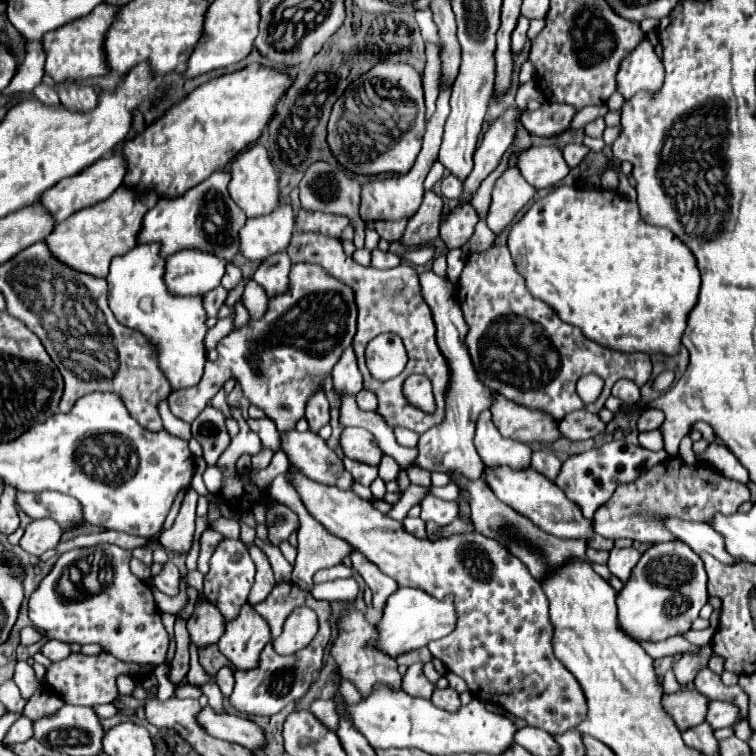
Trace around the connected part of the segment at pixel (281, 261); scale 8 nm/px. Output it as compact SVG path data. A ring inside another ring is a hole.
M280 251L276 255L270 255L264 259L264 263L258 265L254 273L254 281L260 283L268 295L276 295L288 289L288 271L290 271L290 259L286 251Z

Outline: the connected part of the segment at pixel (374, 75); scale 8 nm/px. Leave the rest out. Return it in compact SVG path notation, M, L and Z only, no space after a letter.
M378 63L358 81L350 83L334 103L328 121L328 143L336 159L356 175L406 173L420 153L424 131L422 77L404 63Z

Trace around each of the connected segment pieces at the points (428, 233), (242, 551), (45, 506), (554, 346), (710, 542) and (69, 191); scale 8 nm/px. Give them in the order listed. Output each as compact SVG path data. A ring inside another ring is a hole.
M426 191L424 201L416 215L408 221L406 233L402 237L402 243L406 245L420 245L430 243L438 237L438 227L442 219L442 197L436 191Z
M224 539L216 547L216 551L214 551L212 559L210 559L210 571L204 575L204 593L222 611L226 621L234 619L238 615L240 605L248 599L248 593L250 593L250 589L254 585L254 573L256 573L254 561L250 559L248 547L244 547L242 541Z
M42 491L42 493L18 493L16 495L18 507L32 517L32 519L54 519L64 531L76 529L84 521L84 513L80 511L80 503L76 499L56 493L56 491Z
M496 245L486 253L472 253L466 259L458 281L458 301L468 323L464 343L480 381L506 399L552 413L560 421L576 409L598 413L618 379L632 379L640 387L650 379L652 363L646 353L624 355L604 349L586 339L580 329L560 321L552 307L536 299L526 289L524 277L516 271L508 247ZM488 347L498 349L500 363L488 363ZM586 373L596 373L604 379L602 395L592 405L584 405L576 393L576 381Z
M668 519L666 527L682 541L686 543L694 553L710 553L722 563L738 563L740 559L732 559L728 551L724 551L724 539L708 527L708 523L690 523L690 521L680 521L680 519Z
M118 153L108 155L108 157L92 163L92 167L88 167L88 171L80 171L80 175L72 175L72 179L64 179L64 183L56 183L56 187L48 187L48 191L44 191L44 195L40 195L38 201L54 217L54 221L60 223L60 221L68 219L72 213L108 199L122 185L124 173L126 173L124 159Z

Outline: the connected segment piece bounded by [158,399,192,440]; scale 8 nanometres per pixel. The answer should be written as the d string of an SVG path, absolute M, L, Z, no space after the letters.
M165 399L158 405L158 411L160 417L163 421L164 428L172 435L182 438L184 440L189 440L192 436L191 425L181 419L176 418L169 409L167 405L168 400Z

